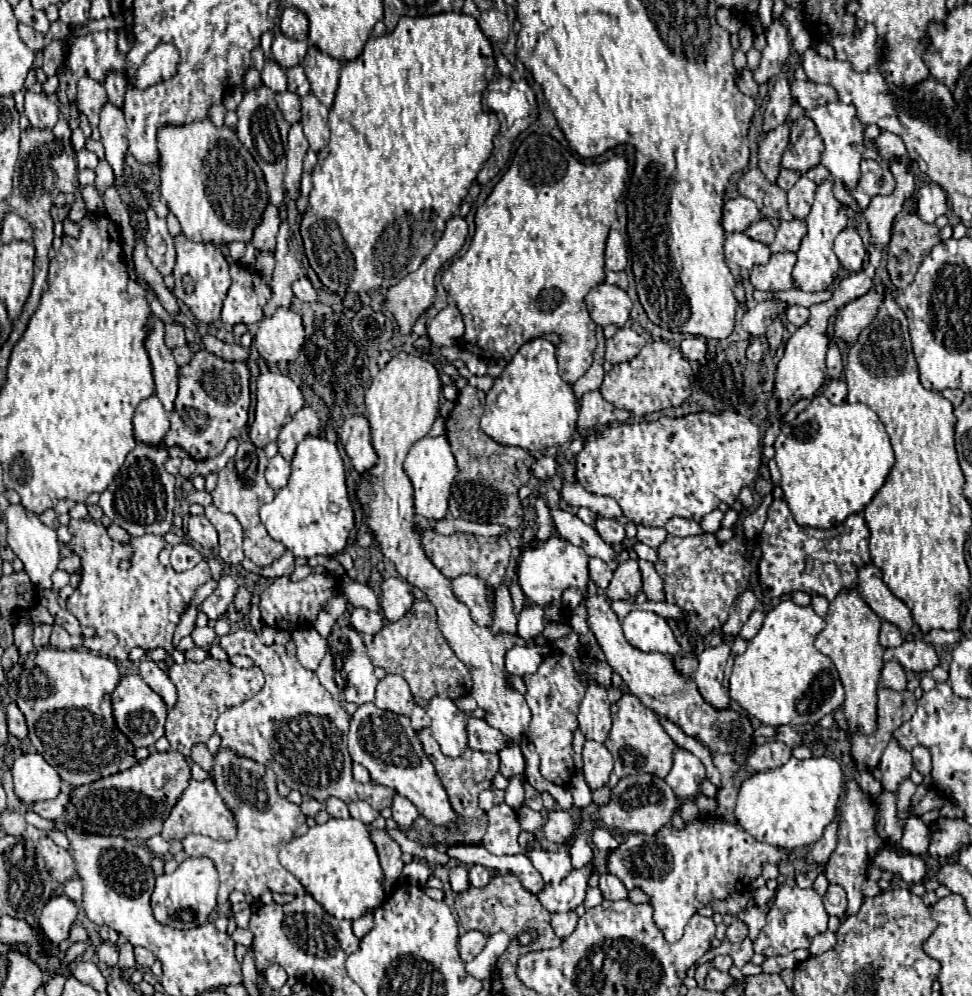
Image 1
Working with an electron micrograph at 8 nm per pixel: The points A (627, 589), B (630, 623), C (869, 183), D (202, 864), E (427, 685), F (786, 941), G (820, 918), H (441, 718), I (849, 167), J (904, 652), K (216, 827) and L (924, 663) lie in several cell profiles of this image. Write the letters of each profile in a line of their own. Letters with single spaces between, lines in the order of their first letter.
A
B
C
D
E
F G
H
I
J L
K

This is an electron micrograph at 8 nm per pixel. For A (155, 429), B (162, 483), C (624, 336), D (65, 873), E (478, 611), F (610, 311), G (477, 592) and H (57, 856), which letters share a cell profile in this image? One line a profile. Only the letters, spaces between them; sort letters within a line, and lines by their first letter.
A
B
C
D H
E G
F

